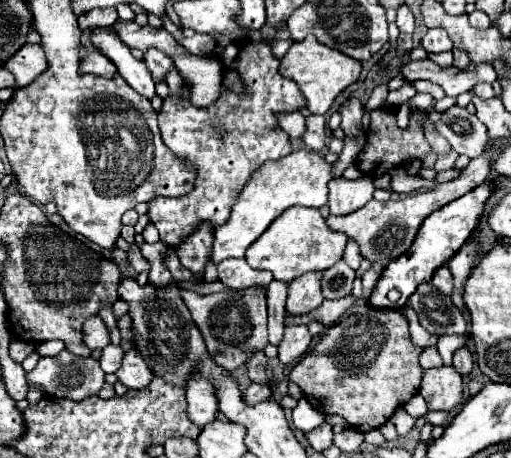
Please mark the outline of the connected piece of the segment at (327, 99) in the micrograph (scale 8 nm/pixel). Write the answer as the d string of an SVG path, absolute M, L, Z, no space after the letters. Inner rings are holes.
M308 36L302 42L292 42L290 50L280 60L280 74L294 80L306 98L306 108L312 114L326 114L334 102L334 98L352 82L358 80L362 64L334 48L320 44L314 36Z

